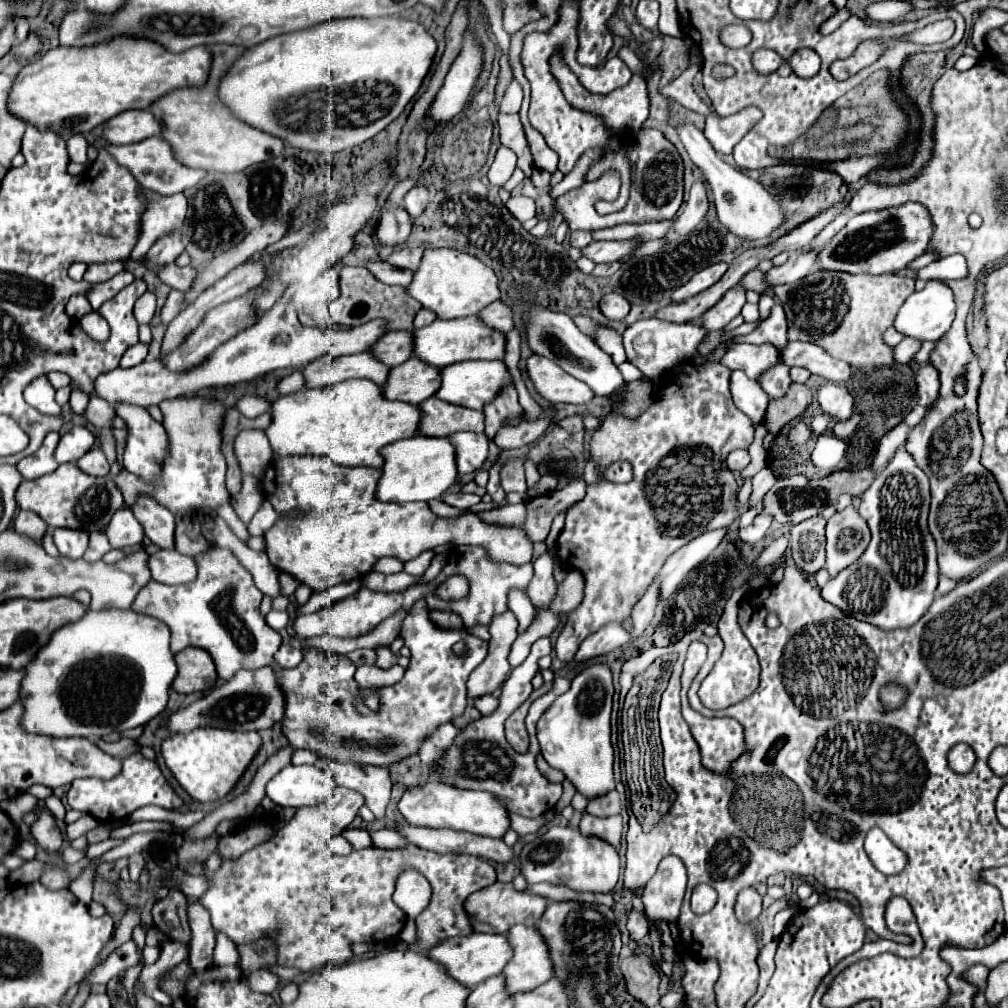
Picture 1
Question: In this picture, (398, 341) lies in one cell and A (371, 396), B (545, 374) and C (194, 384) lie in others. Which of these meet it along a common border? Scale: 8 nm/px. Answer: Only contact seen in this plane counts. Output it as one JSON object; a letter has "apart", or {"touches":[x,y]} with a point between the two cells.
{"A":"apart","B":"apart","C":{"touches":[379,340]}}

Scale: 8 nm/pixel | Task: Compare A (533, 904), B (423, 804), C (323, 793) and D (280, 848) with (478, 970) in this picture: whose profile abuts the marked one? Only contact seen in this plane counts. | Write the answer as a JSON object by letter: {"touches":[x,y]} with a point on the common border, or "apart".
{"A":{"touches":[489,932]},"B":"apart","C":"apart","D":{"touches":[448,938]}}

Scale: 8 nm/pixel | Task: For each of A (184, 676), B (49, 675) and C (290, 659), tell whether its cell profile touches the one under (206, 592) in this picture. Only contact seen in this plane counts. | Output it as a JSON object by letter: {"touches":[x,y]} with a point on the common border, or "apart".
{"A":{"touches":[207,652]},"B":{"touches":[161,622]},"C":{"touches":[277,650]}}

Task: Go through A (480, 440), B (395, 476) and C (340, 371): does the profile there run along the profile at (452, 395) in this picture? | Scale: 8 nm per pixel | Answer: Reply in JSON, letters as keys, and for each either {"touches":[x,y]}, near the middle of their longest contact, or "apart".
{"A":"apart","B":"apart","C":"apart"}

